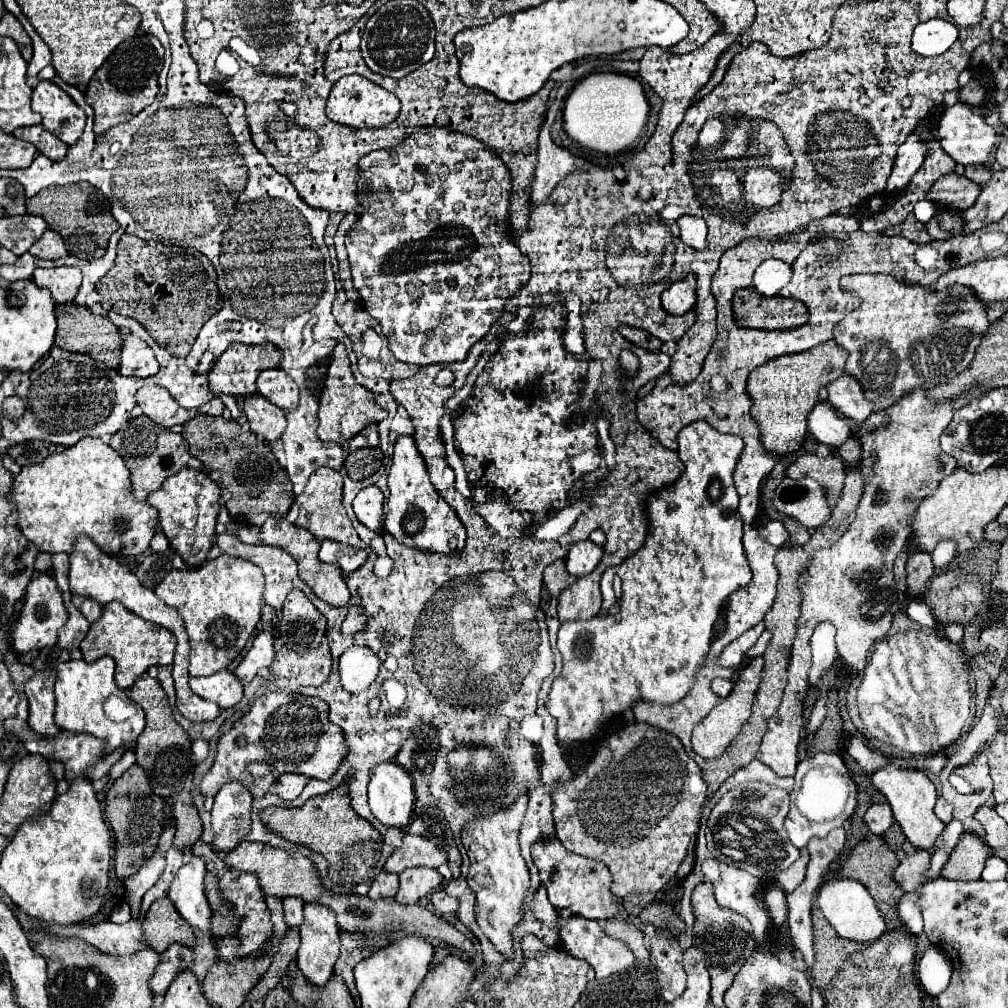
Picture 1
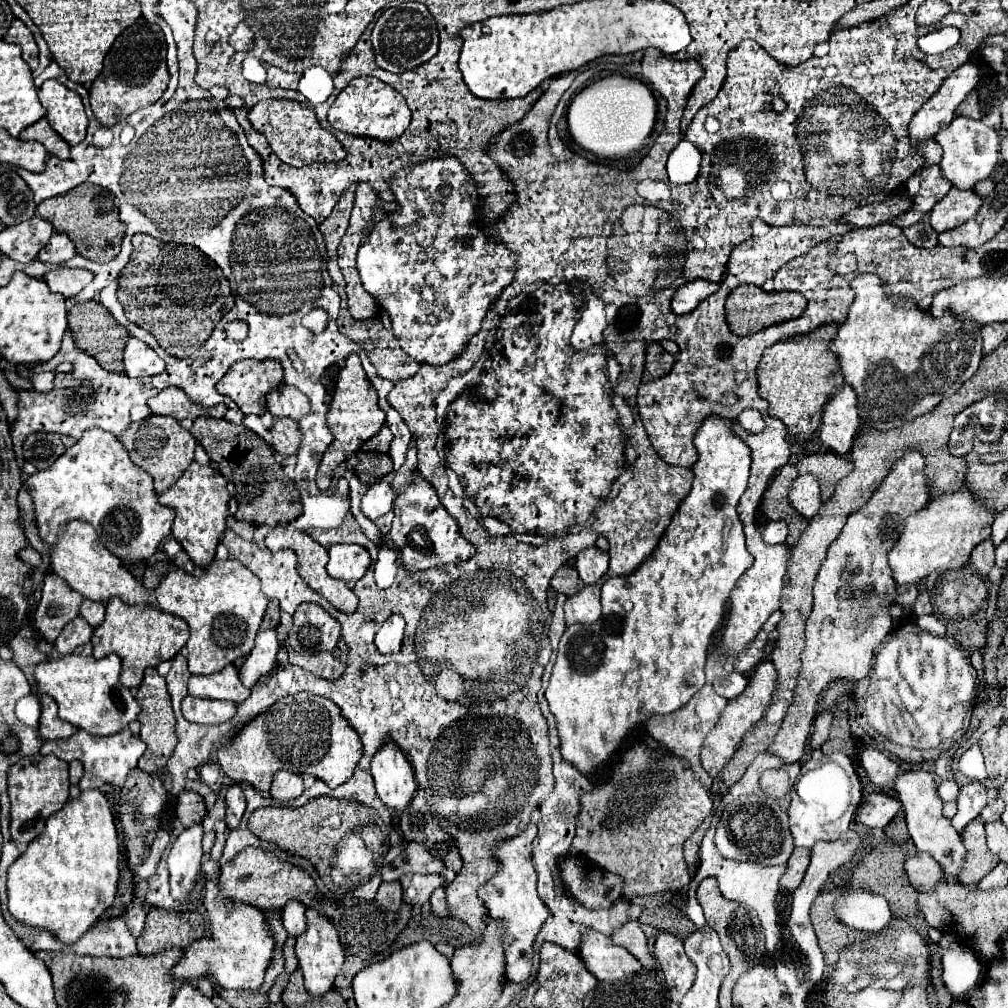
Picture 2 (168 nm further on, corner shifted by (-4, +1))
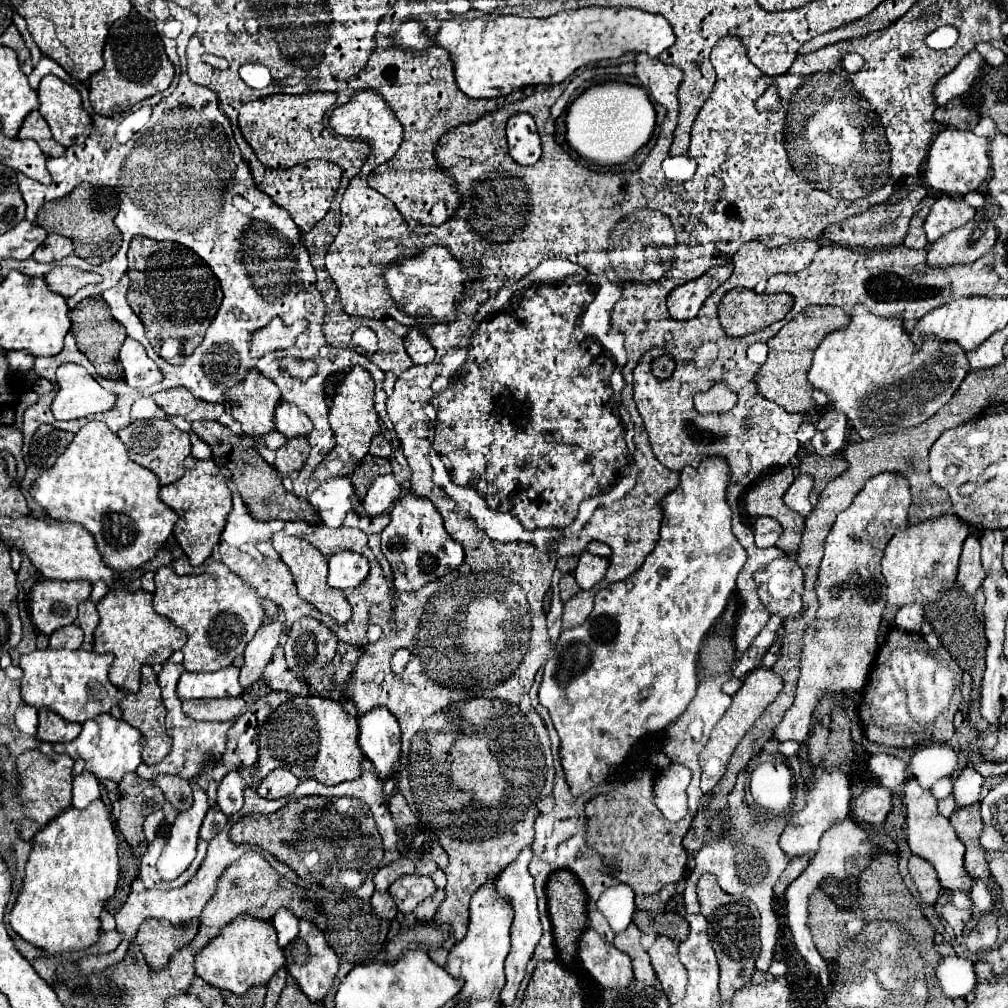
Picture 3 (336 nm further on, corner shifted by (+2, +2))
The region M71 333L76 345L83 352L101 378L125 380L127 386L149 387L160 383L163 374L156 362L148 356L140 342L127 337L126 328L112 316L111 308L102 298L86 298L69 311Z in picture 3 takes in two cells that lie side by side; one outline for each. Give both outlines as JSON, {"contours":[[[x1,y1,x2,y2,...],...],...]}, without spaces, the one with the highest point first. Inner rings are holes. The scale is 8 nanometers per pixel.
{"contours":[[[86,298,69,311,71,333,76,345,83,352,101,378,111,380,123,378,123,366,119,362,119,353,127,338,126,328,112,316,111,308,102,298]],[[127,337,119,353,119,362,123,366,123,380,127,386,135,388,149,387,160,383,163,374,156,362,148,356,140,342]]]}

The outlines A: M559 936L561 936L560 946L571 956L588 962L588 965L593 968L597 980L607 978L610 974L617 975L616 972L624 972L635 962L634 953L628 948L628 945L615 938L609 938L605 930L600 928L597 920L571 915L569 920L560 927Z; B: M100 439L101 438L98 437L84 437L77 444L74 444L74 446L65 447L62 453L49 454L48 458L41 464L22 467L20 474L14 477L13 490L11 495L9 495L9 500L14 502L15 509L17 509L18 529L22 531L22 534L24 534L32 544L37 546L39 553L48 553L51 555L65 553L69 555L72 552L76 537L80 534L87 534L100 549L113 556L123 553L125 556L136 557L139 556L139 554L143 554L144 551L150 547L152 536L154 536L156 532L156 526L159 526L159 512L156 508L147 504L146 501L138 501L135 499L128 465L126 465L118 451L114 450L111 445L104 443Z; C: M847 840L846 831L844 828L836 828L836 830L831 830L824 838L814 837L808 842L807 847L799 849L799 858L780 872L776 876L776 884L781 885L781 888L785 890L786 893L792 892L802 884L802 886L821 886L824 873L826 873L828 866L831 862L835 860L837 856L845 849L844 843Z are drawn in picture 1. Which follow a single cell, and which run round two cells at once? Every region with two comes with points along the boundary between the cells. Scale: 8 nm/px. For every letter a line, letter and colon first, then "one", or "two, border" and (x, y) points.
A: one
B: one
C: two, border (807, 847), (808, 860), (801, 883)

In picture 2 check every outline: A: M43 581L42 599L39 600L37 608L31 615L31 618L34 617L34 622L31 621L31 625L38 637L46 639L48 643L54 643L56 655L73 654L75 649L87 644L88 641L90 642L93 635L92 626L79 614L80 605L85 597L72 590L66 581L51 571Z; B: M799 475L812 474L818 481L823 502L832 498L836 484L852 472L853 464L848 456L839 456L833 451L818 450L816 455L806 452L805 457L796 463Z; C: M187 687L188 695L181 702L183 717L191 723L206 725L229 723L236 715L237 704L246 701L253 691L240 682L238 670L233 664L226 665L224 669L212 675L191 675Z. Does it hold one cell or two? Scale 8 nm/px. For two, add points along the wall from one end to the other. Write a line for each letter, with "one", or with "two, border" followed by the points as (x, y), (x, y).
A: two, border (78, 614), (61, 629), (54, 642)
B: one
C: two, border (188, 694), (202, 698), (231, 700), (237, 703)

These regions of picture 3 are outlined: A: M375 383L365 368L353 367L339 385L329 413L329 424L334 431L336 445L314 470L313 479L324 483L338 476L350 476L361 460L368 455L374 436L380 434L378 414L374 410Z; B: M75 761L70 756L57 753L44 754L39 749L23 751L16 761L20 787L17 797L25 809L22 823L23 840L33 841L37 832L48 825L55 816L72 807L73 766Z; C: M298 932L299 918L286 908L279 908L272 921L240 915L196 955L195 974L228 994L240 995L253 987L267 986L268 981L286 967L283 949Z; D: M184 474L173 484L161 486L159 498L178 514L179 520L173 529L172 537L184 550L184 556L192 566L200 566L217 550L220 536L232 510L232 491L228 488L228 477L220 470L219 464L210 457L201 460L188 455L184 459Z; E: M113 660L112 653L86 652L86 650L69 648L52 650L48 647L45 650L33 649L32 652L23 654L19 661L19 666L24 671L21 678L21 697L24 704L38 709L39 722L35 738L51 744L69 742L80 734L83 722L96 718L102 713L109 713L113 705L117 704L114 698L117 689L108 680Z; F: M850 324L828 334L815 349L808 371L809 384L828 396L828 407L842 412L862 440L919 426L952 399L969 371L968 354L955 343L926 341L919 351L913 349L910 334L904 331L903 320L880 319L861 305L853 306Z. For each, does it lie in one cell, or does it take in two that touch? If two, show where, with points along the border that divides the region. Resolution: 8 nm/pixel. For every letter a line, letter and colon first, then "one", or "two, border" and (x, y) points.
A: one
B: one
C: two, border (271, 921), (276, 933), (277, 944), (282, 949)
D: one
E: two, border (38, 709), (47, 707), (65, 719), (81, 724)
F: one

